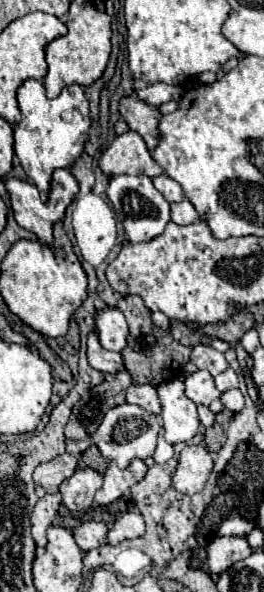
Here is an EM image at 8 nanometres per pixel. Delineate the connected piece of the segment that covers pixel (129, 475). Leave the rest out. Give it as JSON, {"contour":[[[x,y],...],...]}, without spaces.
{"contour":[[[135,459],[127,469],[119,469],[117,463],[111,461],[105,473],[105,483],[95,493],[95,507],[107,507],[113,501],[117,501],[125,491],[129,491],[131,485],[139,483],[139,479],[143,479],[145,473],[147,465],[141,459]]]}

